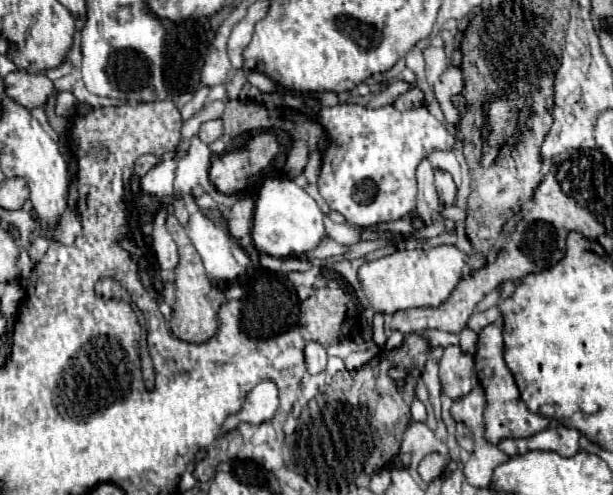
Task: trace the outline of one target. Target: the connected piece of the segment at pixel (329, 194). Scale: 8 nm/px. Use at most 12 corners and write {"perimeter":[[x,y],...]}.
{"perimeter":[[339,103],[319,193],[349,225],[413,213],[419,163],[455,151],[427,111]]}

